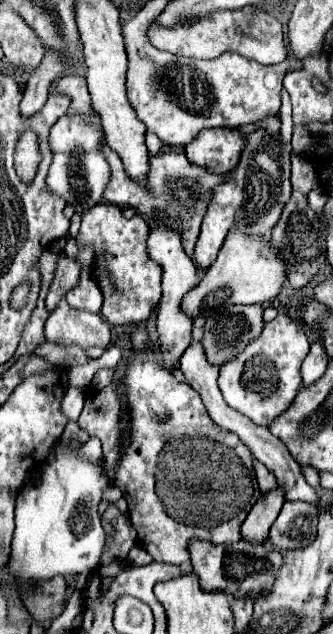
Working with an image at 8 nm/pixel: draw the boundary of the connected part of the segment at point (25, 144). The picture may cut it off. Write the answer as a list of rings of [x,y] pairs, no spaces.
[[[24,132],[24,136],[20,136],[18,146],[16,146],[16,172],[24,182],[30,182],[36,174],[40,162],[40,154],[38,154],[38,144],[36,138],[32,136],[32,132]]]

